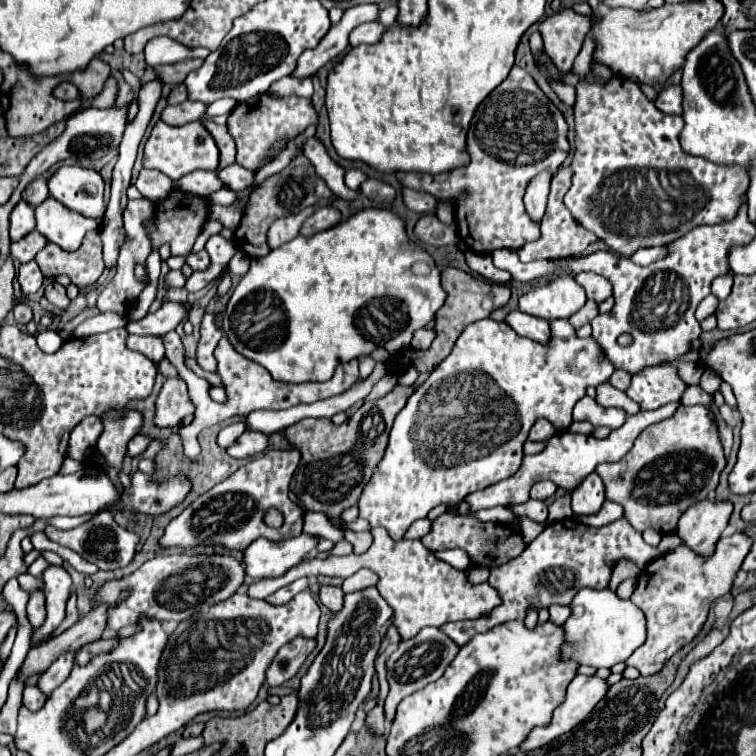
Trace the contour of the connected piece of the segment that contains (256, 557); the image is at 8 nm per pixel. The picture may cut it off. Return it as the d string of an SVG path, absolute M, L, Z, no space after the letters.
M308 533L284 541L268 541L260 537L244 551L246 575L256 579L282 577L288 569L304 563L316 545L318 537Z

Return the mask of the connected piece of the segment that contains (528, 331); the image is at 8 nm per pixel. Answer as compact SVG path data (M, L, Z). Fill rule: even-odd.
M522 311L508 313L506 319L504 319L504 323L510 325L518 335L534 339L538 343L542 343L542 341L546 343L548 337L550 337L550 327L548 327L546 319L538 319L534 315L526 315Z

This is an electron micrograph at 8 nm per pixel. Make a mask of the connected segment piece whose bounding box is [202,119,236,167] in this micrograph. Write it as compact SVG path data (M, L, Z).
M202 119L202 123L210 131L210 135L214 137L214 141L218 145L218 151L220 151L220 167L232 165L234 159L236 159L236 145L234 145L234 139L228 133L228 129L222 127L222 125L216 125L216 123L208 121L208 119Z

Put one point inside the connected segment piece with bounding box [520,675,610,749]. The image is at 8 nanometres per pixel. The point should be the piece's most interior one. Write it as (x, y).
(583, 695)

